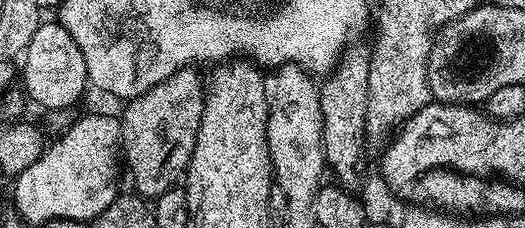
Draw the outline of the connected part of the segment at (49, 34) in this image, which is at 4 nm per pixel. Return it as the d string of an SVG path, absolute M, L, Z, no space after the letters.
M44 20L37 27L33 39L29 39L29 47L21 58L21 85L26 96L31 97L46 111L67 111L83 97L83 92L89 89L85 55L81 55L81 47L65 31L58 20Z

